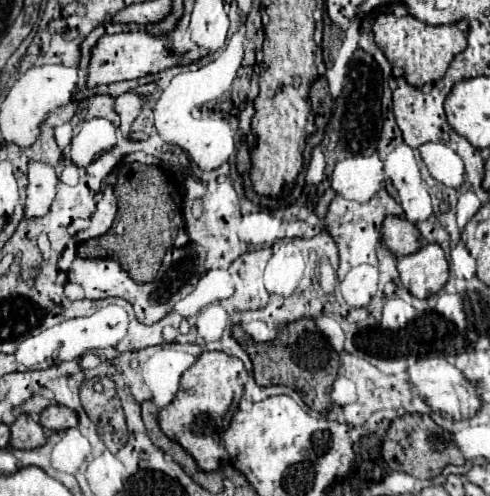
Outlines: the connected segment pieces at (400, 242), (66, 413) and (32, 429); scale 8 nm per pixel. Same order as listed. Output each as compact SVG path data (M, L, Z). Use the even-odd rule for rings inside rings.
M388 215L384 219L382 241L396 257L410 255L422 247L420 231L416 229L416 225L410 223L406 217L396 217L396 215Z
M48 405L42 413L40 413L40 425L44 429L50 431L64 431L70 427L78 425L78 415L76 411L64 407L64 405Z
M20 415L10 425L10 445L16 449L36 449L42 447L44 441L44 429L30 415Z

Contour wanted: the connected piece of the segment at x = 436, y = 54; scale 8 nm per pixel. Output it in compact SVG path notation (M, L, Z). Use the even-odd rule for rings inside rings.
M382 13L374 19L372 31L376 45L384 51L392 65L404 69L406 81L414 87L442 79L454 55L466 49L466 35L456 25L428 25L412 15L396 17L392 13Z

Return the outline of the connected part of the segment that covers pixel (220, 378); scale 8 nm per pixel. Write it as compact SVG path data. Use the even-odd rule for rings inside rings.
M206 351L184 371L174 401L158 413L158 423L164 435L182 445L202 471L218 471L228 461L222 435L238 409L246 379L248 373L238 357L220 351Z

